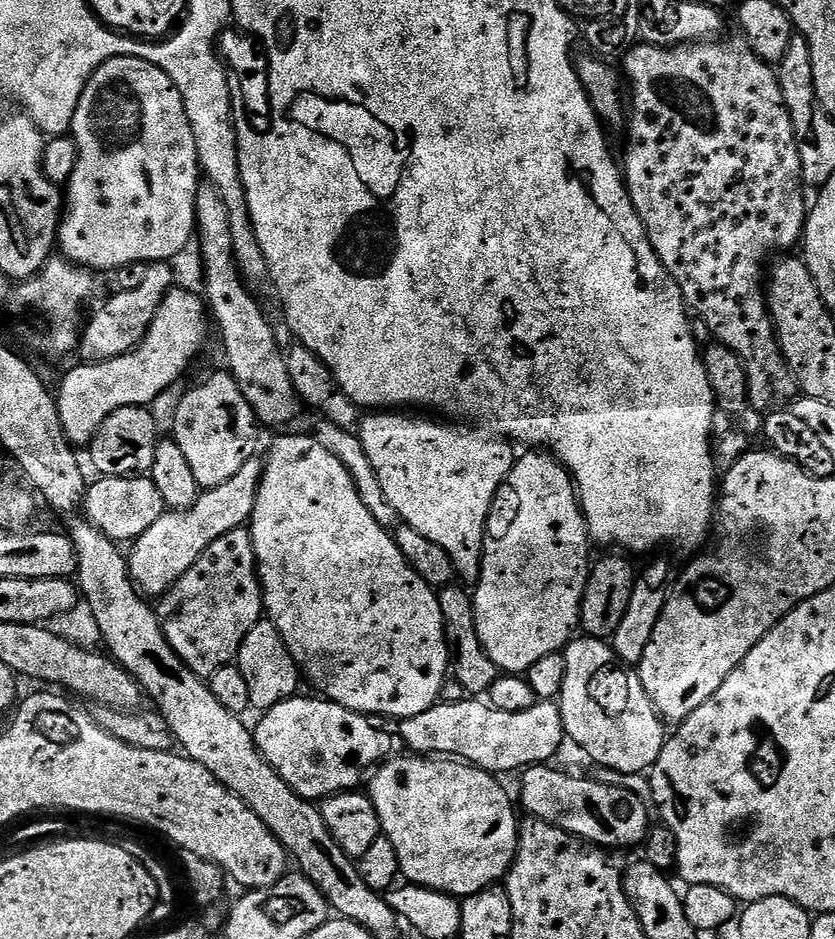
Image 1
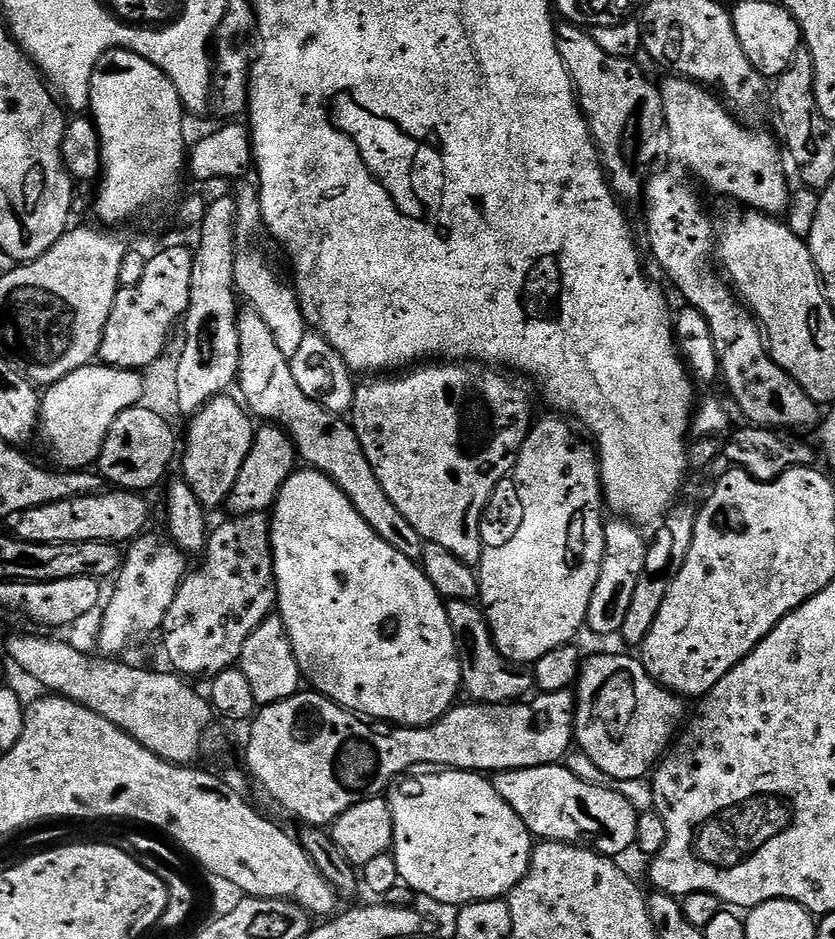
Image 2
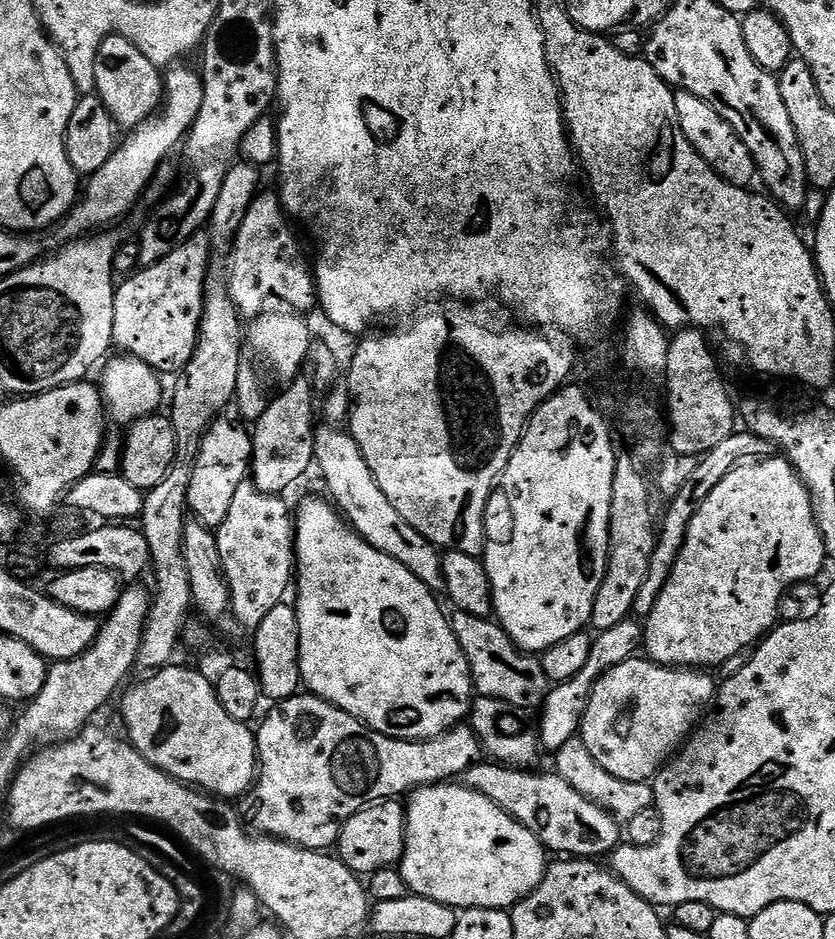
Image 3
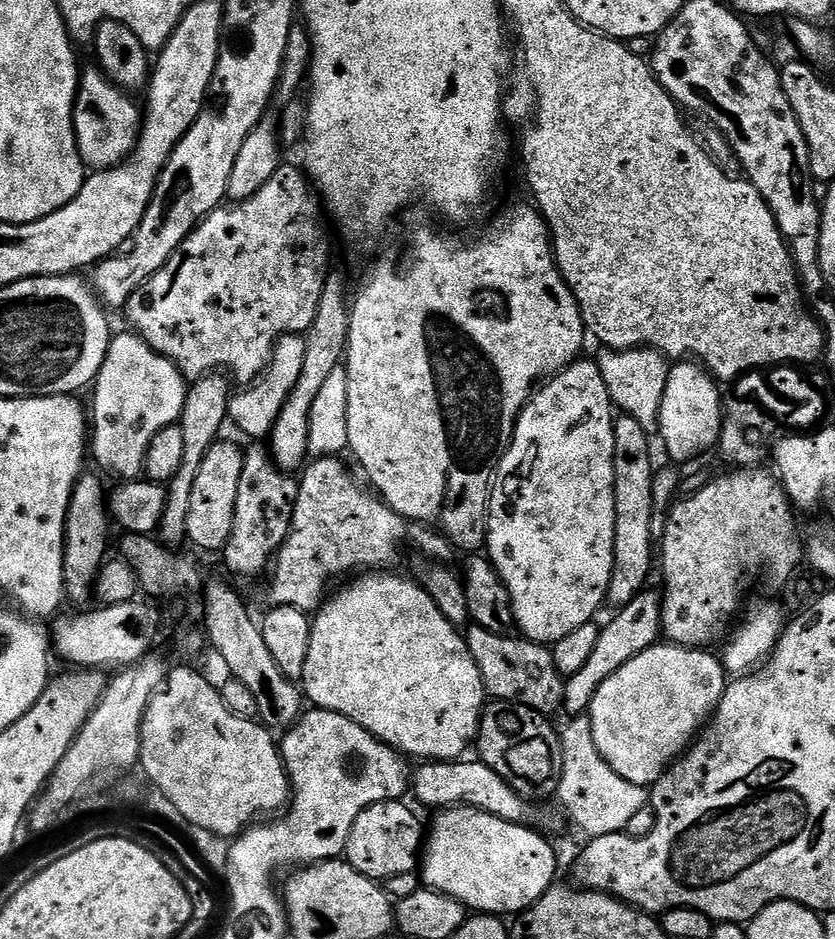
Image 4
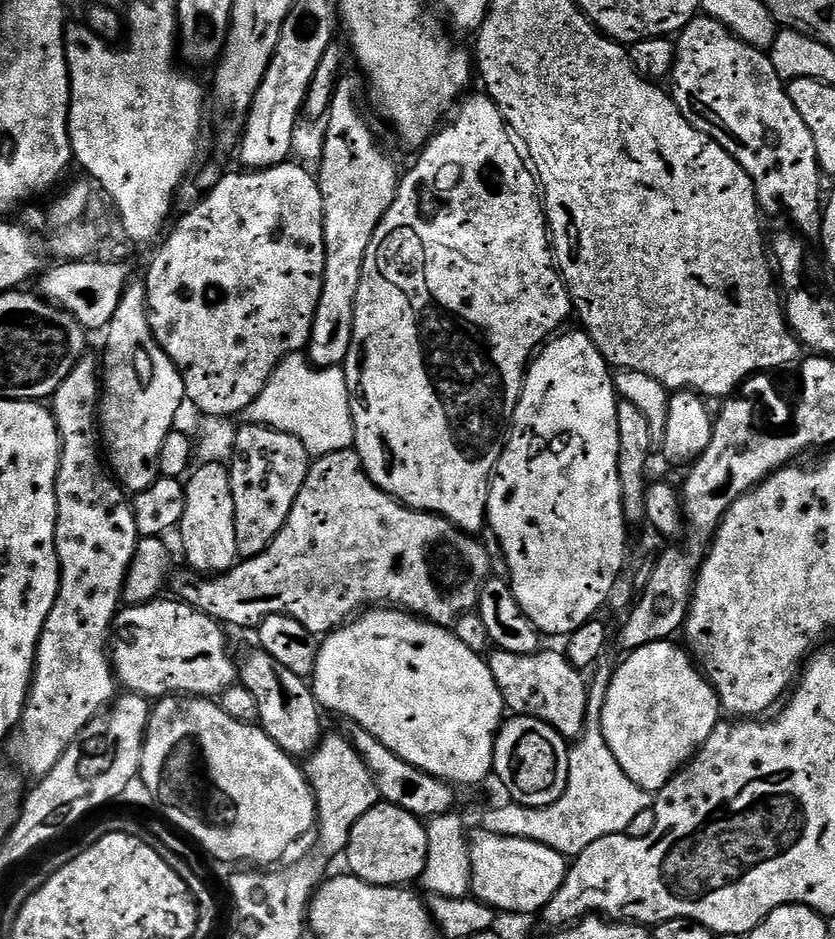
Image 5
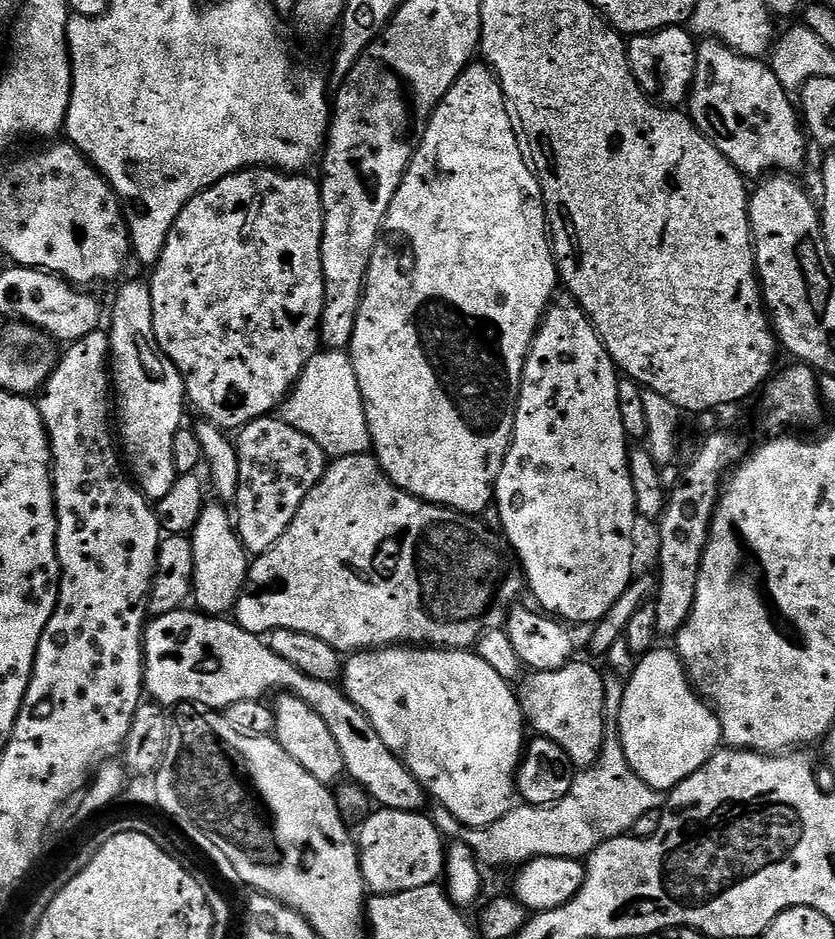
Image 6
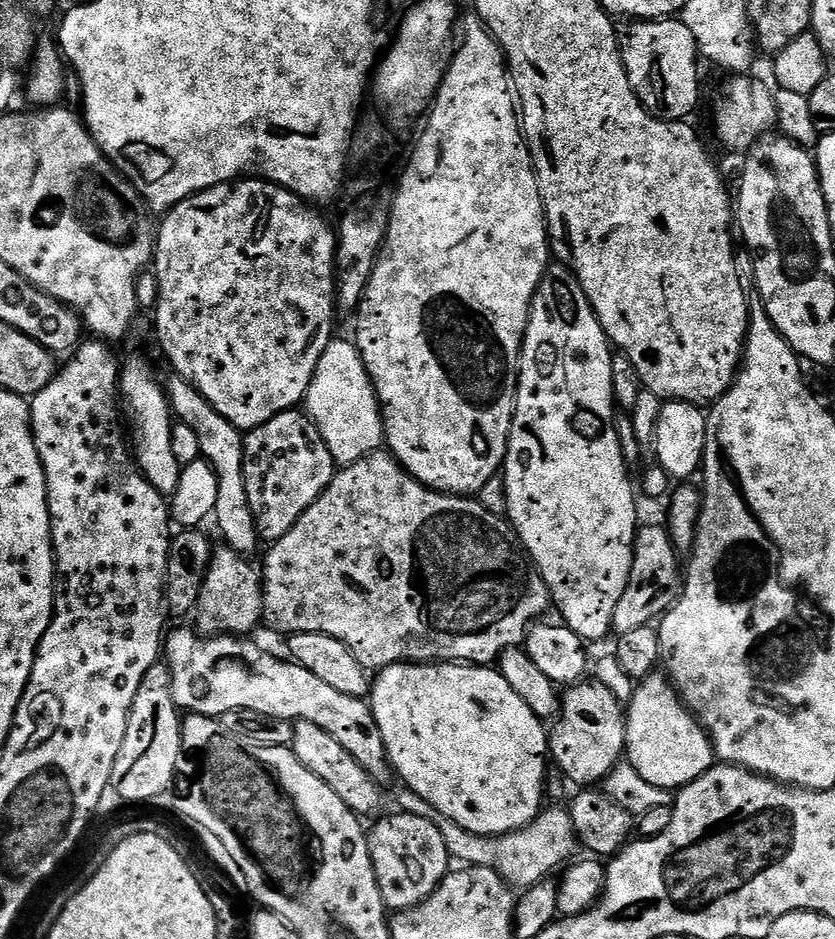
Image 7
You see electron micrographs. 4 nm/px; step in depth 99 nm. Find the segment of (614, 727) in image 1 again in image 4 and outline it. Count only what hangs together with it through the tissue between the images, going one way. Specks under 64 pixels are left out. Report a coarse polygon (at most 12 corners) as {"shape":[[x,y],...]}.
{"shape":[[658,642],[598,686],[594,746],[643,788],[707,725],[721,657]]}

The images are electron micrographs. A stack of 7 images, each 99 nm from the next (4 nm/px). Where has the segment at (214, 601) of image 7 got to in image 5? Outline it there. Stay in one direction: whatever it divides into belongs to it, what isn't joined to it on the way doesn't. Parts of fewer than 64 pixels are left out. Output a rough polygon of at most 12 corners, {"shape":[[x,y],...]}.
{"shape":[[223,463],[187,477],[178,535],[187,567],[238,563],[234,494]]}

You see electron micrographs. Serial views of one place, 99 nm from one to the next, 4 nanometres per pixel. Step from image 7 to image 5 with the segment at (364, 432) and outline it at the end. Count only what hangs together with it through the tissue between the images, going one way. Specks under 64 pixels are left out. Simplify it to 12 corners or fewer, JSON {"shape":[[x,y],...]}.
{"shape":[[304,352],[242,416],[312,458],[356,442],[343,367]]}

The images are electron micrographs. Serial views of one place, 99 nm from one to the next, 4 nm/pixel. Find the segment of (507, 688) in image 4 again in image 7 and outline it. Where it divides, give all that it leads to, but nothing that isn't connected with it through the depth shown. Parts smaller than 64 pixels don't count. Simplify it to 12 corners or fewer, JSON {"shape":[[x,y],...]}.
{"shape":[[595,678],[563,693],[550,760],[599,785],[625,759],[625,705]]}

